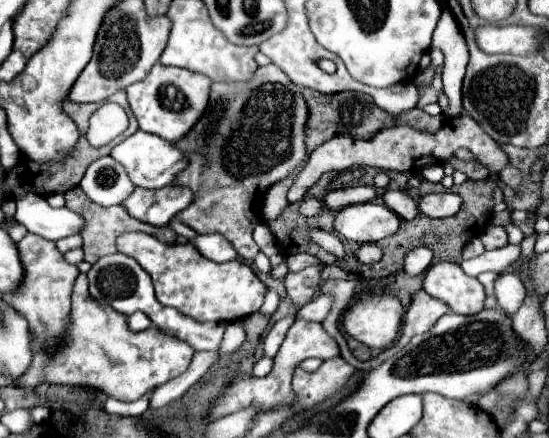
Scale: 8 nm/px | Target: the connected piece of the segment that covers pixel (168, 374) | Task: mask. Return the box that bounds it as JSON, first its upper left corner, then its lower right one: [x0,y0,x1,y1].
[16,274,192,400]

